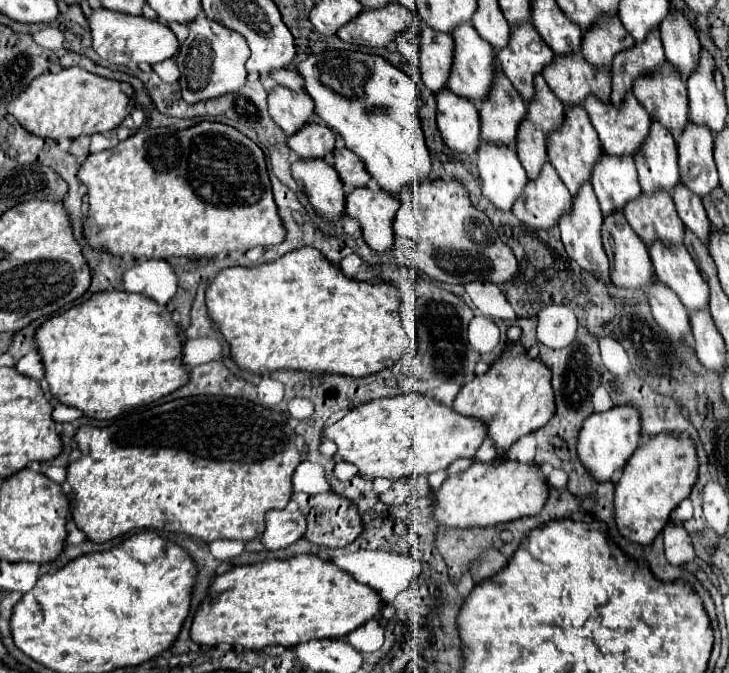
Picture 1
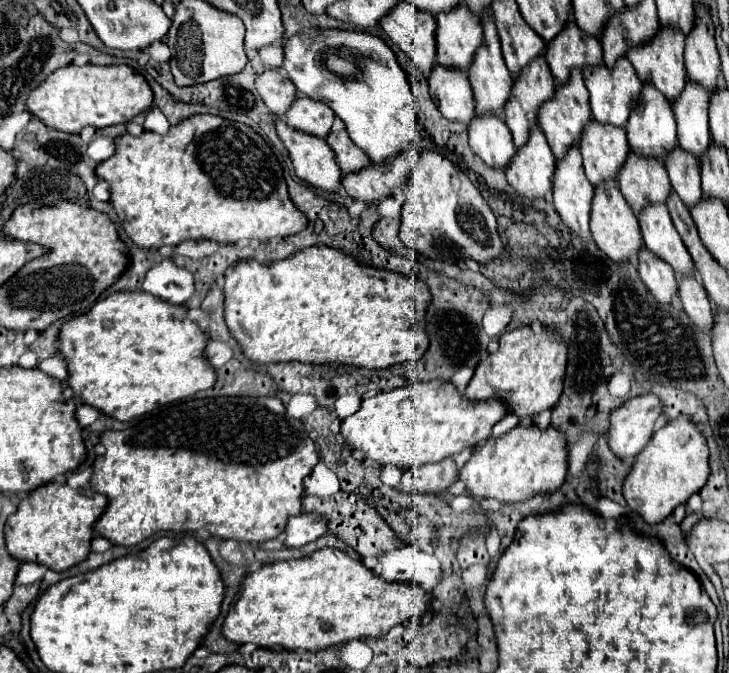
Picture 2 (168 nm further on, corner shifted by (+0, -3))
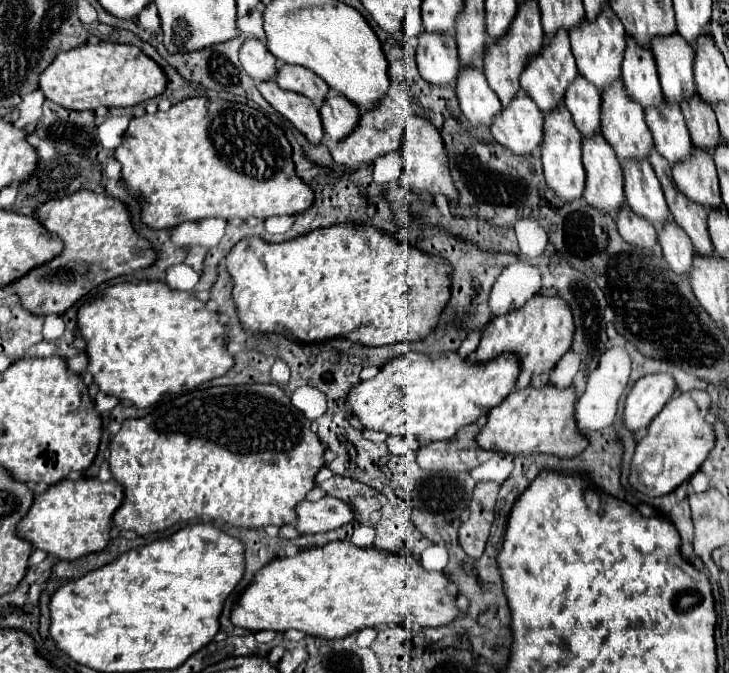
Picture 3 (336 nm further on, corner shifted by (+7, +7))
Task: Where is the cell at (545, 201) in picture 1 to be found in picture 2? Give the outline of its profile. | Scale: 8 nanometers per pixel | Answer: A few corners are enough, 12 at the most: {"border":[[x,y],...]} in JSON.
{"border":[[536,132],[506,178],[522,198],[548,198],[556,158]]}

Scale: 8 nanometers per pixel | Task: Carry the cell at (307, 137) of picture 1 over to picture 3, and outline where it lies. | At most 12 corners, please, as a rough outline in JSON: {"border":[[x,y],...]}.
{"border":[[283,64],[275,80],[281,88],[301,92],[317,108],[329,92],[315,72]]}

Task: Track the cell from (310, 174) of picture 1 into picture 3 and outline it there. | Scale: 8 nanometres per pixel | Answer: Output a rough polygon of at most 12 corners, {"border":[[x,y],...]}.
{"border":[[257,80],[257,90],[313,144],[321,142],[319,110],[303,94],[275,80]]}

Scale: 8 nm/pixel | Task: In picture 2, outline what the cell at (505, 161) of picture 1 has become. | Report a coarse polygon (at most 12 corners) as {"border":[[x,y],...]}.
{"border":[[504,120],[468,126],[472,150],[506,172],[516,154]]}

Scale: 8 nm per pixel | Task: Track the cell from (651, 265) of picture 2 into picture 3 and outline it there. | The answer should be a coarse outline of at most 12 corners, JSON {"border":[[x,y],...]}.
{"border":[[629,210],[617,214],[617,230],[629,244],[649,250],[657,244],[653,224]]}

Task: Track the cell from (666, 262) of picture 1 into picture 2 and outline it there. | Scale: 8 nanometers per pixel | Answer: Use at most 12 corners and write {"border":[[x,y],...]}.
{"border":[[664,204],[638,216],[644,246],[678,278],[696,272]]}

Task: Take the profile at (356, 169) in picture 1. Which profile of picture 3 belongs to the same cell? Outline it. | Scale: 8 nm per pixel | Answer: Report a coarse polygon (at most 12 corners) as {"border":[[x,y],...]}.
{"border":[[331,92],[321,112],[333,142],[349,136],[359,108],[343,94]]}

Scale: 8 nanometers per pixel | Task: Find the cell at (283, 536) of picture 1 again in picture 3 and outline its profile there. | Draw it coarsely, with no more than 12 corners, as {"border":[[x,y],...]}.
{"border":[[333,496],[297,506],[297,530],[317,534],[355,520]]}

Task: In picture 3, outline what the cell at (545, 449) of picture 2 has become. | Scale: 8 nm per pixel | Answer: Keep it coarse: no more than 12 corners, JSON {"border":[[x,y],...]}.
{"border":[[575,388],[511,392],[477,442],[503,454],[575,456]]}

